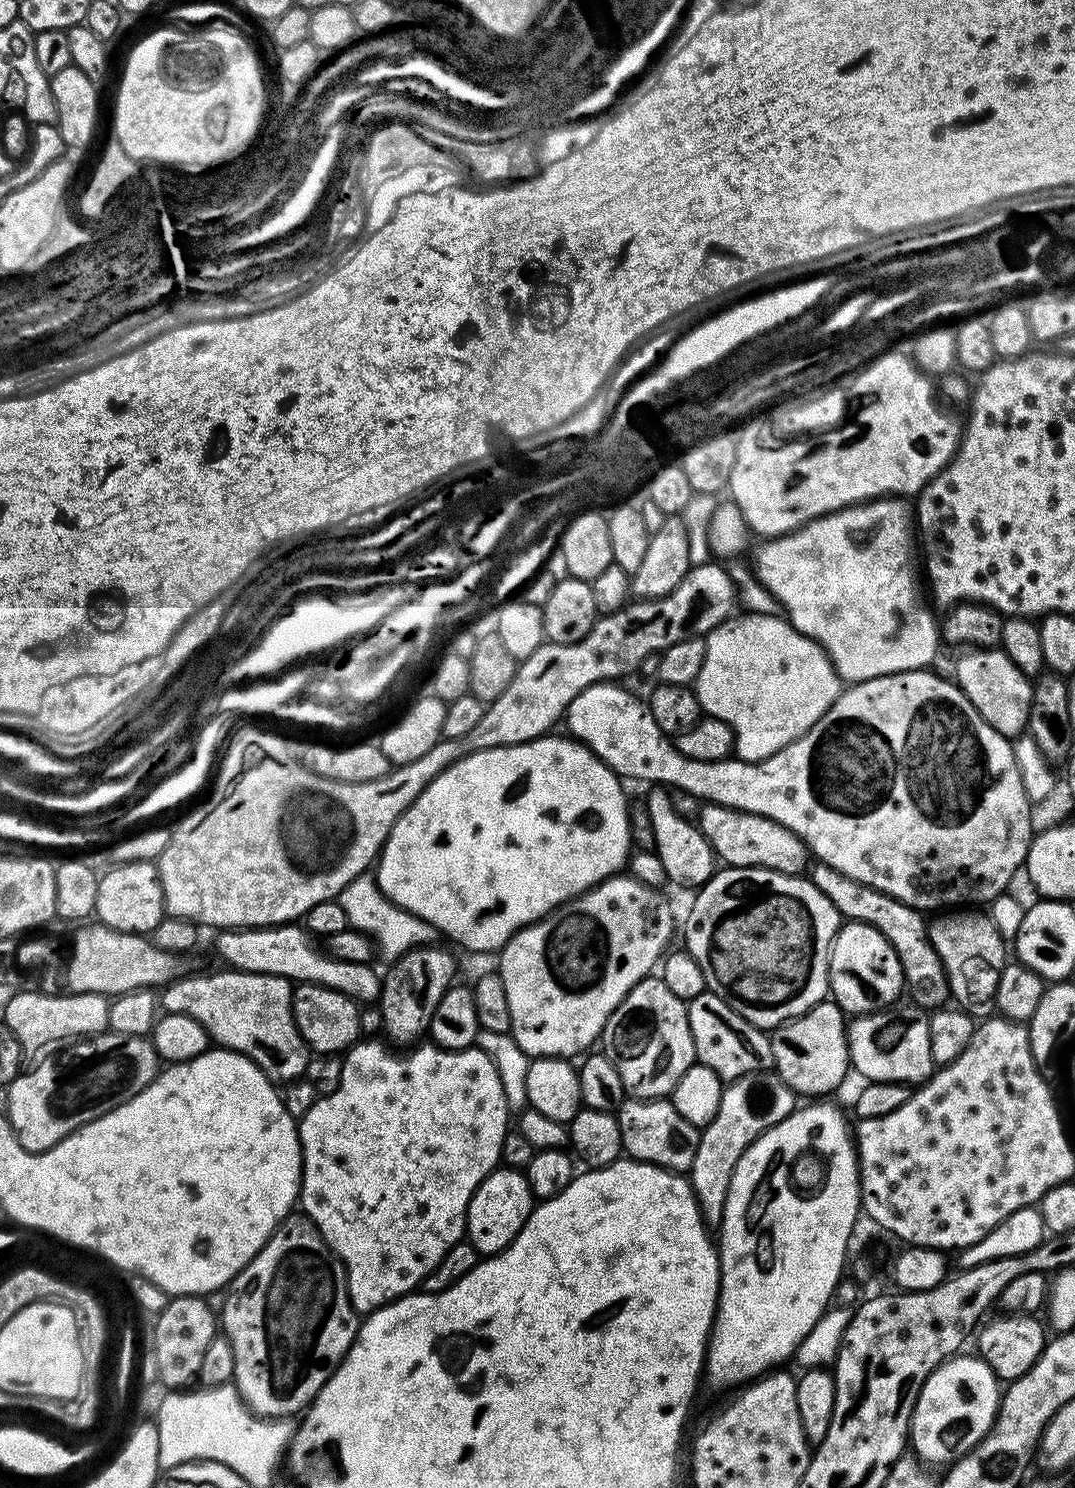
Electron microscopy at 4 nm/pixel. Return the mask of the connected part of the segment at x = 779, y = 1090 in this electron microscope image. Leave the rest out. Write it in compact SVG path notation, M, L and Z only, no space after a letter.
M756 1073L731 1081L722 1091L718 1112L702 1131L694 1166L688 1173L692 1190L699 1203L704 1222L710 1228L719 1227L724 1216L730 1178L742 1154L766 1129L773 1128L796 1110L795 1093L781 1082L775 1073Z

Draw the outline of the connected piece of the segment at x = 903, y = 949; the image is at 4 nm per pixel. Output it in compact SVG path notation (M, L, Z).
M817 863L811 869L810 879L830 902L840 911L845 921L857 924L869 924L877 928L888 939L890 946L894 946L894 954L898 954L902 962L905 981L914 986L915 1005L926 1010L941 1007L949 997L948 981L944 977L944 967L929 942L927 923L917 909L906 907L902 902L866 886L862 882L854 882L850 878L841 876L838 870L828 868L825 864Z

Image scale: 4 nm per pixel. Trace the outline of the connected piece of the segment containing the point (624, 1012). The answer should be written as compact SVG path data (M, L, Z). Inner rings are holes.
M663 978L640 980L606 1022L602 1054L614 1062L629 1097L659 1100L671 1097L679 1080L697 1063L688 1005L666 990Z

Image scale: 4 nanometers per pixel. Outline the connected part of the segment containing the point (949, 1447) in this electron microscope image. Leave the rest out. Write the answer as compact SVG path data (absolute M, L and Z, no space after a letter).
M957 1355L935 1368L922 1386L920 1397L916 1399L912 1411L910 1448L925 1465L948 1466L965 1456L974 1446L983 1442L1000 1412L1001 1381L987 1361L975 1355L964 1355Z

